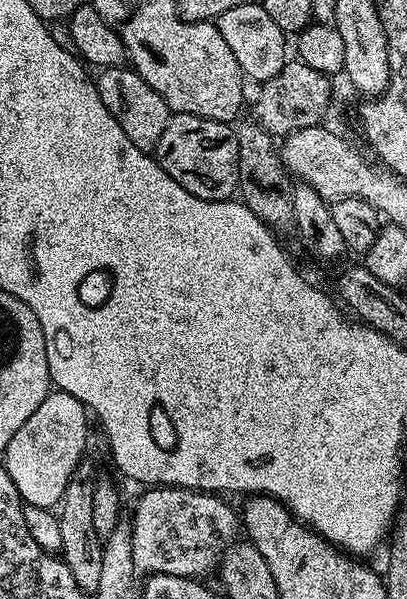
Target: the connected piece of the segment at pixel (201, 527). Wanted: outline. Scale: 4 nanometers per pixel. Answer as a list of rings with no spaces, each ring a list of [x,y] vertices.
[[[149,486],[142,492],[145,493],[138,498],[131,519],[131,558],[138,574],[145,578],[159,574],[190,578],[206,578],[212,572],[214,575],[226,548],[242,531],[243,520],[238,509],[236,512],[225,501],[228,499],[220,495],[191,488]]]

